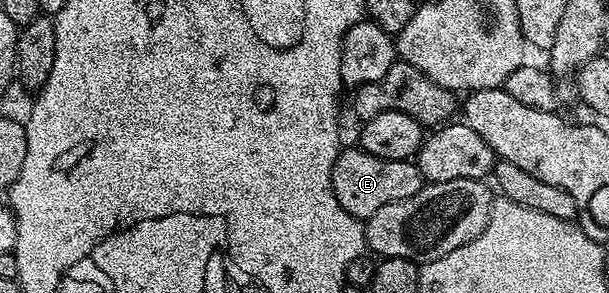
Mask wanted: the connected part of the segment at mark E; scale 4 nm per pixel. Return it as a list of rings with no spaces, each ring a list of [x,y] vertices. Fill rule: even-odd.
[[[358,146],[345,147],[334,162],[332,171],[334,194],[338,202],[342,202],[342,210],[346,210],[346,214],[356,217],[360,222],[368,221],[374,210],[382,210],[382,206],[390,202],[414,198],[414,194],[418,194],[418,190],[422,190],[425,183],[420,167],[412,160],[374,158],[374,154],[366,154]]]

